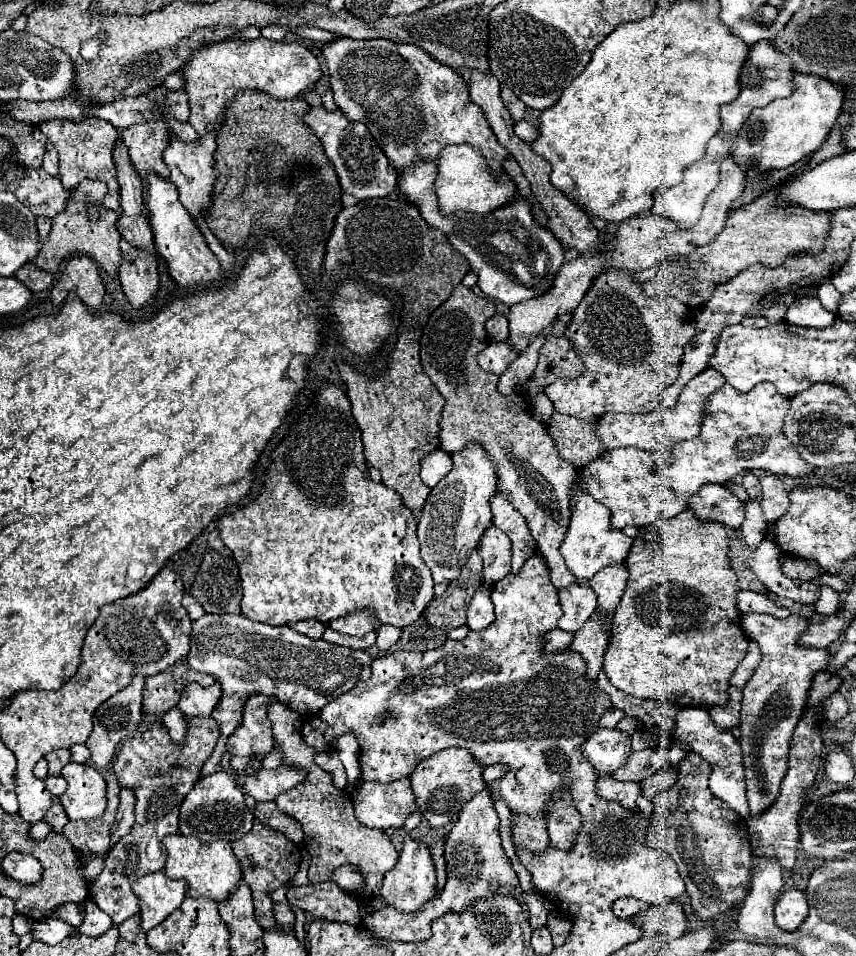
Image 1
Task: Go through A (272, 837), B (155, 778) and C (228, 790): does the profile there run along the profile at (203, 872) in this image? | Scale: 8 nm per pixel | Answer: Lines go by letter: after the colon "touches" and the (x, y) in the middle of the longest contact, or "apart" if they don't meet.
A: touches (236, 859)
B: touches (165, 849)
C: touches (203, 840)

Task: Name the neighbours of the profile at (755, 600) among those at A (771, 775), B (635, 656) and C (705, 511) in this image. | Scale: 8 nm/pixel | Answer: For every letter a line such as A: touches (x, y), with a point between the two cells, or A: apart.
A: touches (767, 614)
B: touches (735, 603)
C: apart

